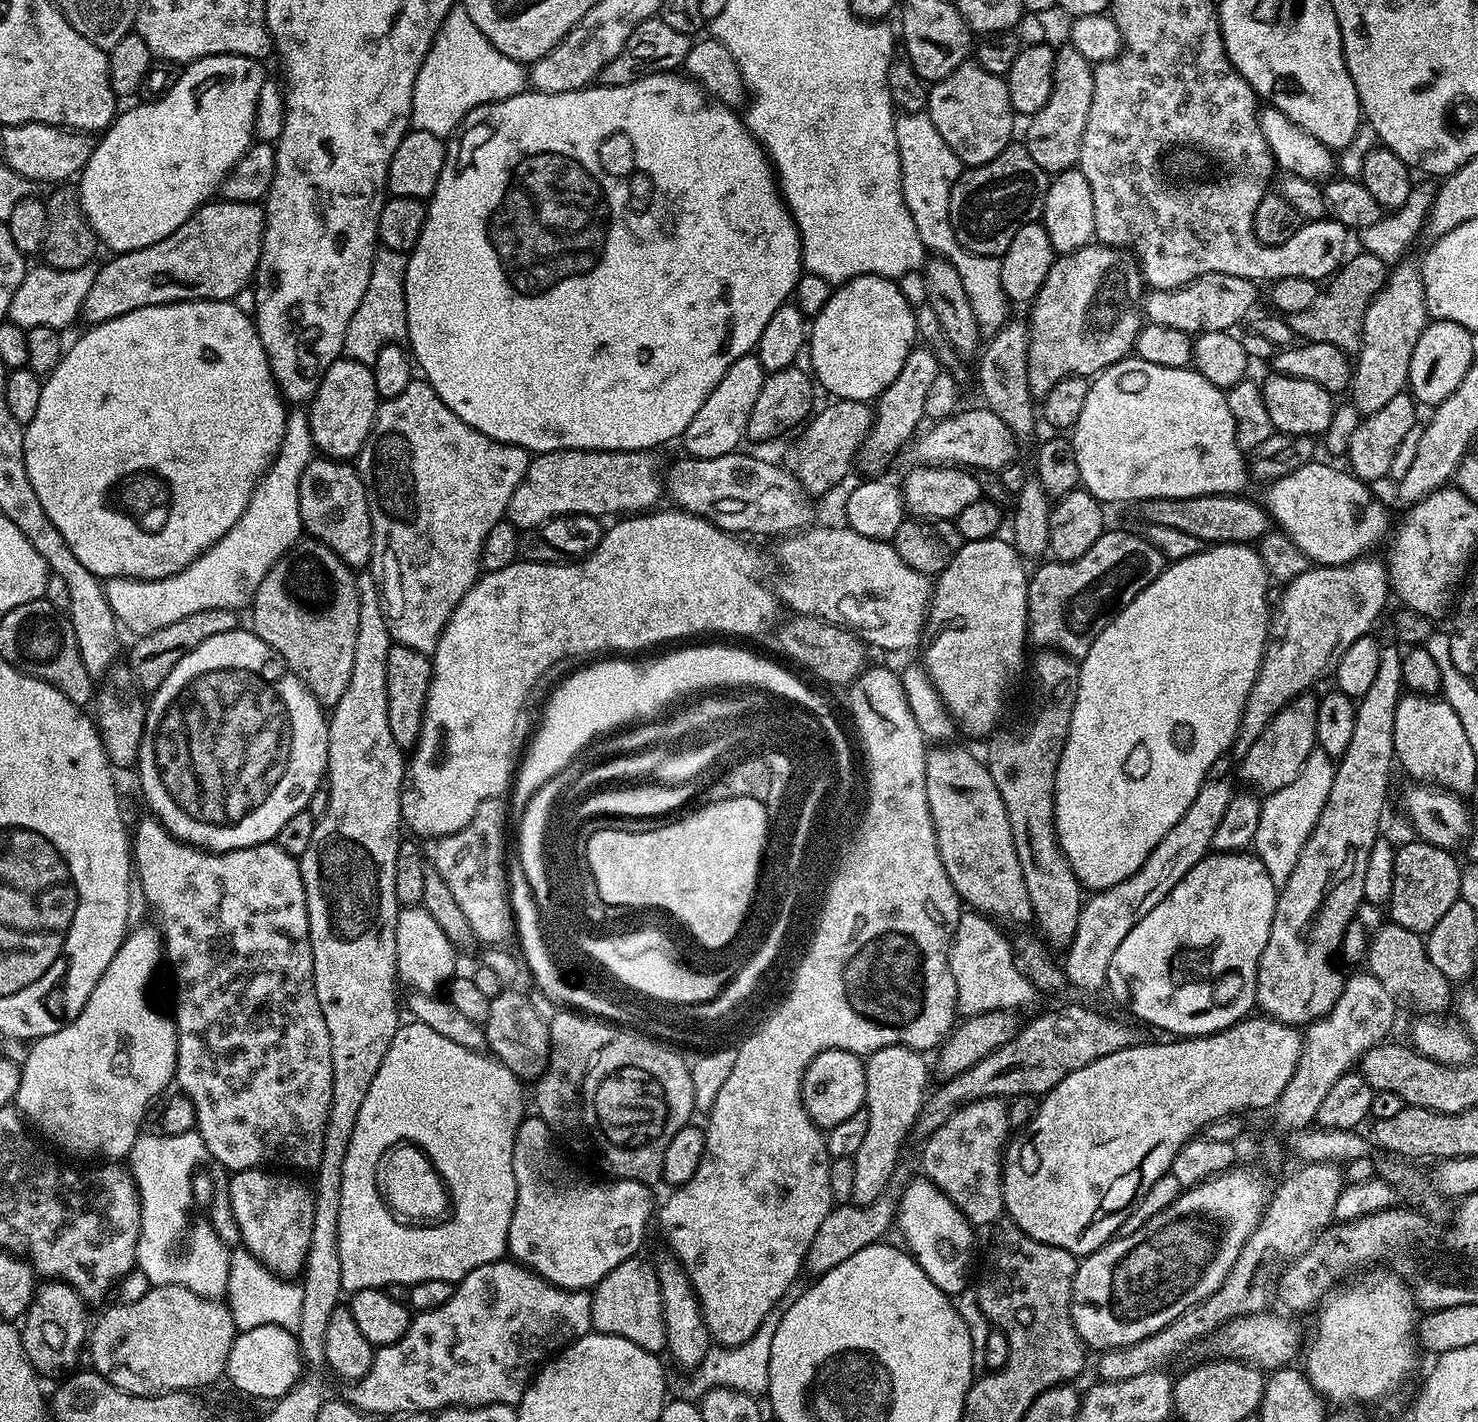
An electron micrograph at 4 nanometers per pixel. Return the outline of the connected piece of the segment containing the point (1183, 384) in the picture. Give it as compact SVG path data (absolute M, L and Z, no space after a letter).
M1125 358L1118 361L1117 364L1111 364L1109 368L1105 368L1102 372L1097 372L1094 379L1088 385L1088 393L1086 394L1086 403L1082 405L1082 414L1078 414L1078 422L1070 429L1070 439L1074 446L1074 458L1078 462L1078 474L1080 475L1080 483L1083 491L1089 492L1092 497L1105 505L1116 504L1119 500L1133 500L1139 502L1142 500L1153 500L1154 498L1194 498L1195 496L1230 496L1240 494L1245 491L1248 480L1250 481L1250 468L1246 463L1245 453L1242 451L1240 444L1236 441L1236 431L1234 430L1234 414L1230 414L1230 406L1228 405L1228 397L1225 389L1214 386L1210 382L1206 382L1206 378L1202 378L1202 374L1198 374L1191 367L1171 368L1170 366L1154 366L1154 362L1146 362L1135 358Z

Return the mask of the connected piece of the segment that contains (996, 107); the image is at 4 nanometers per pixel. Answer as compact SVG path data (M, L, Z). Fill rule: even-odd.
M975 59L963 60L946 78L935 81L928 89L928 116L938 126L938 134L946 138L946 146L954 150L961 165L975 166L990 162L1013 143L1012 120L1014 113L1008 81L990 74Z

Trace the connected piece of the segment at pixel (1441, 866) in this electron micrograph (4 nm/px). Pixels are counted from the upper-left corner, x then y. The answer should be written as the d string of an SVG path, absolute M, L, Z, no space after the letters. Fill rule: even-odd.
M1412 838L1409 844L1399 845L1396 848L1394 858L1394 890L1390 901L1391 923L1402 926L1411 932L1426 934L1438 926L1442 914L1454 906L1454 902L1461 899L1460 895L1460 874L1462 864L1455 860L1453 853L1446 848L1439 848L1433 844L1428 844L1419 838Z

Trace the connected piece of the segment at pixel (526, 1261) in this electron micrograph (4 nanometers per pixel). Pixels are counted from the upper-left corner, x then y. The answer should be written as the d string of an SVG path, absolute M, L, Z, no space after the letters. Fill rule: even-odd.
M538 1114L521 1120L512 1155L516 1205L507 1255L560 1288L591 1290L614 1266L641 1251L648 1219L654 1216L653 1189L637 1180L591 1180L564 1161L555 1143L552 1128Z

